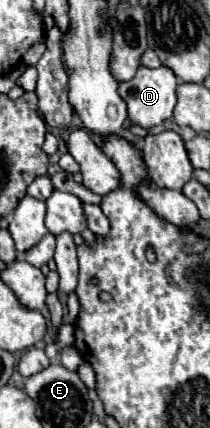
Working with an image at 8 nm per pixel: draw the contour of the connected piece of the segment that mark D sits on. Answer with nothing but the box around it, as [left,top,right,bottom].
[119,66,177,128]

